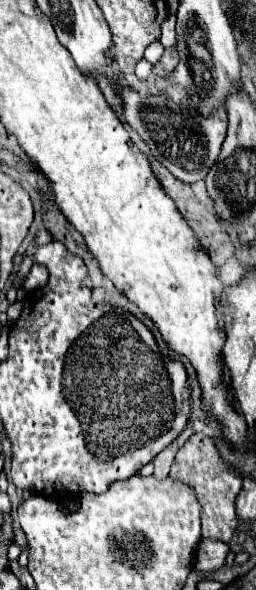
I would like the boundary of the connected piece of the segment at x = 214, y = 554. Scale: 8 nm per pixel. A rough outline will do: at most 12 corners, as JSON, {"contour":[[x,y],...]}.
{"contour":[[201,540],[195,570],[209,572],[225,564],[229,544]]}

